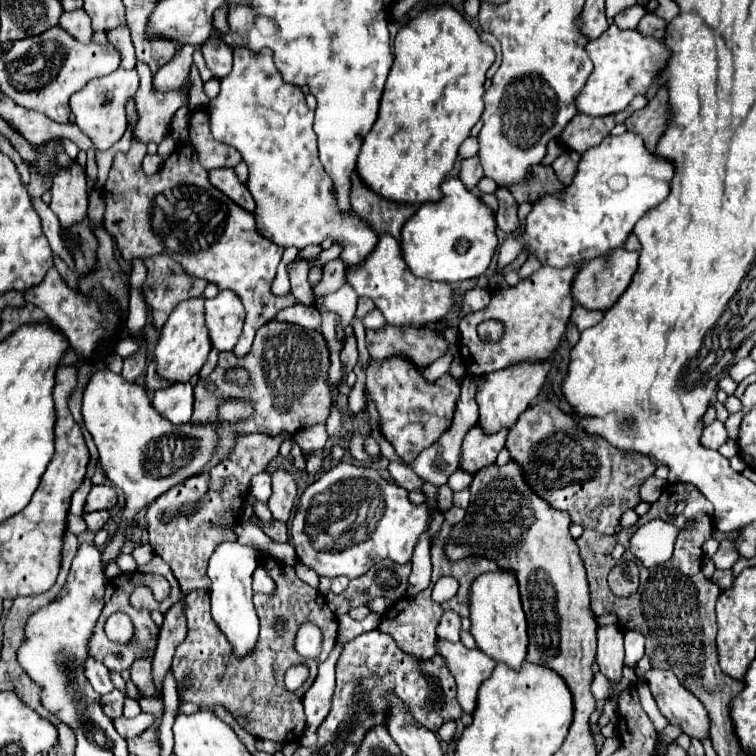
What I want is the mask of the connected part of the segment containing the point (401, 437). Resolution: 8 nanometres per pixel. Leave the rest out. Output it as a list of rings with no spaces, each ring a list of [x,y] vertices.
[[[387,357],[383,361],[369,359],[367,365],[367,391],[381,417],[379,429],[405,463],[411,463],[449,429],[459,399],[459,387],[459,381],[449,373],[439,377],[439,381],[425,381],[423,371],[415,369],[405,357]]]

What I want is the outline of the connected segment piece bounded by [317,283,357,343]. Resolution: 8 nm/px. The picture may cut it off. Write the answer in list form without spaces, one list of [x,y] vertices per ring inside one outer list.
[[[347,283],[339,291],[335,291],[333,295],[323,297],[323,301],[317,305],[317,311],[319,313],[333,311],[333,313],[341,315],[342,321],[336,327],[336,338],[341,343],[344,343],[346,338],[343,327],[351,323],[351,319],[355,315],[355,307],[357,307],[357,293]]]

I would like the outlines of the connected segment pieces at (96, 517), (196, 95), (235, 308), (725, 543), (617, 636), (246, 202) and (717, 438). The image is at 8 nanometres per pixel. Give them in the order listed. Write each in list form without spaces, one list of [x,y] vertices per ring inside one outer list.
[[[93,511],[93,513],[83,515],[83,519],[87,523],[87,531],[99,531],[109,521],[109,511]]]
[[[193,65],[193,69],[191,69],[191,81],[193,81],[193,87],[191,87],[191,91],[189,91],[189,109],[207,107],[209,99],[207,99],[205,93],[203,93],[203,81],[199,79],[199,73],[197,73],[195,65]]]
[[[219,291],[213,299],[205,299],[205,325],[217,351],[235,347],[243,321],[245,309],[233,291]]]
[[[723,539],[719,545],[719,551],[711,557],[711,561],[717,569],[731,569],[737,559],[739,559],[739,553],[733,545],[733,539]]]
[[[605,625],[596,630],[597,634],[597,665],[599,671],[617,685],[623,673],[623,632],[618,626]]]
[[[211,169],[209,171],[209,181],[213,187],[217,187],[221,193],[225,193],[231,201],[235,201],[239,207],[247,209],[253,213],[255,201],[249,193],[249,189],[237,179],[233,169]]]
[[[715,421],[709,427],[705,427],[703,437],[699,439],[699,443],[707,449],[719,449],[725,441],[727,441],[727,431],[725,431],[725,425],[721,421]]]

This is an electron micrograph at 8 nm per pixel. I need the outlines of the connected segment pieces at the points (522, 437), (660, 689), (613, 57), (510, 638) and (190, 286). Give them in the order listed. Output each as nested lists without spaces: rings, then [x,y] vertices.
[[[541,401],[531,405],[515,423],[515,429],[509,431],[505,447],[511,453],[511,459],[521,465],[525,481],[535,489],[539,497],[543,497],[551,507],[559,511],[567,511],[571,515],[571,521],[597,529],[605,535],[613,535],[615,527],[619,525],[621,515],[627,509],[635,509],[639,499],[639,487],[641,483],[655,473],[655,463],[649,457],[643,457],[639,453],[623,453],[621,449],[615,449],[609,441],[603,441],[603,437],[587,437],[579,439],[577,433],[585,433],[579,429],[575,415],[563,413],[553,401]]]
[[[651,667],[645,681],[653,693],[653,699],[657,701],[659,711],[669,723],[679,725],[689,737],[709,737],[709,717],[703,703],[691,691],[683,689],[683,685],[679,685],[675,673]]]
[[[615,23],[609,25],[609,29],[601,37],[589,41],[585,49],[595,67],[585,87],[577,95],[575,107],[577,111],[593,115],[593,117],[619,113],[631,103],[635,95],[645,95],[649,87],[653,85],[657,71],[663,67],[663,61],[667,61],[669,57],[669,51],[663,41],[645,37],[637,29],[623,31]]]
[[[495,571],[479,575],[471,585],[471,635],[477,641],[477,649],[491,659],[509,665],[519,671],[527,657],[527,619],[521,607],[515,575],[509,571]]]
[[[155,255],[143,259],[147,277],[143,281],[143,295],[151,307],[153,327],[159,331],[171,311],[185,299],[201,297],[207,281],[189,277],[183,269],[167,255]]]

